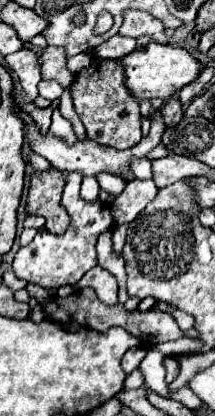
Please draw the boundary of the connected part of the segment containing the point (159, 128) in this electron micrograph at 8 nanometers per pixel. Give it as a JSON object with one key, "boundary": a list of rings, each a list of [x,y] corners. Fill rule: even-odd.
{"boundary":[[[16,109],[16,113],[20,115],[20,119],[24,121],[24,129],[26,129],[26,141],[30,145],[30,149],[38,155],[42,155],[44,159],[50,161],[52,167],[64,171],[64,173],[72,173],[72,171],[78,171],[82,175],[98,175],[102,171],[108,171],[108,173],[114,173],[114,175],[122,175],[126,181],[132,181],[134,179],[134,173],[130,171],[130,157],[146,157],[148,151],[152,151],[156,145],[160,145],[160,137],[162,137],[162,131],[164,131],[164,125],[162,125],[162,115],[160,115],[160,109],[156,111],[156,119],[152,121],[152,129],[150,129],[150,135],[144,137],[138,145],[134,145],[134,149],[128,149],[128,151],[118,151],[118,149],[110,149],[110,147],[104,147],[104,145],[98,145],[96,141],[92,139],[84,139],[84,141],[76,141],[74,145],[68,145],[64,139],[52,135],[50,131],[48,133],[40,133],[40,129],[36,127],[36,123],[32,121],[32,117],[26,113],[26,111],[20,111]]]}

